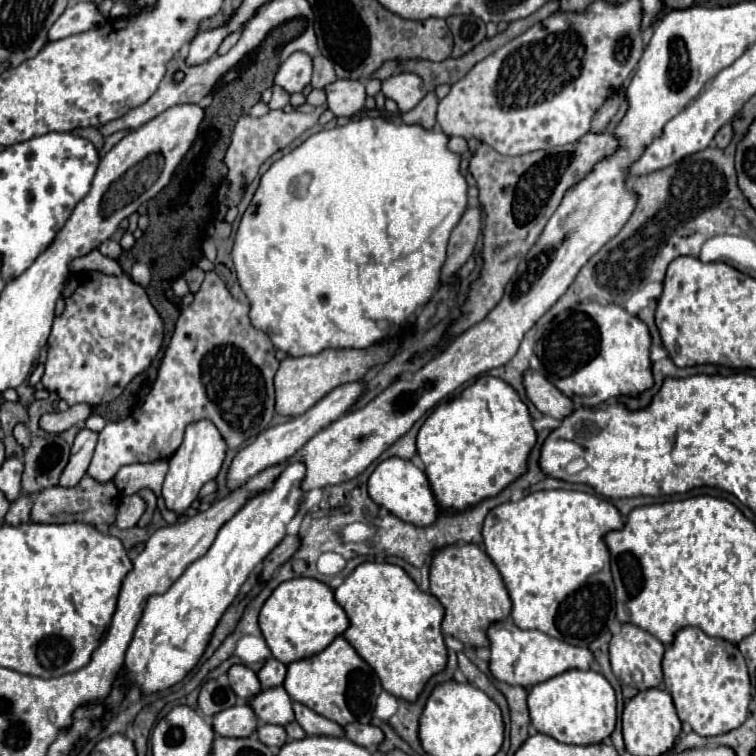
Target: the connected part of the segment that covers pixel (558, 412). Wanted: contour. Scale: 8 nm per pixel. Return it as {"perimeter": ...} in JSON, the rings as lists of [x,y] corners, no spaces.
{"perimeter":[[[528,368],[524,372],[524,390],[528,400],[542,412],[548,414],[552,418],[566,418],[574,406],[572,400],[568,396],[564,396],[562,392],[558,392],[558,388],[554,388],[554,384],[550,384],[540,372]]]}

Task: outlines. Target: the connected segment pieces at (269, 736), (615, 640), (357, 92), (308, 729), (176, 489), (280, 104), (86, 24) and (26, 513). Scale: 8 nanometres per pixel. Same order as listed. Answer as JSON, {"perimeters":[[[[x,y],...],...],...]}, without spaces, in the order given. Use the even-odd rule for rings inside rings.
{"perimeters":[[[[264,724],[264,726],[258,726],[256,728],[256,736],[258,740],[262,740],[262,744],[266,746],[276,746],[280,748],[284,742],[286,742],[286,732],[282,726],[276,726],[276,724]]],[[[622,624],[620,632],[612,636],[610,640],[610,664],[612,672],[618,680],[636,686],[638,690],[648,690],[656,688],[662,682],[662,654],[666,646],[652,636],[650,632],[634,626],[634,624]],[[636,670],[640,672],[640,678],[636,678]]],[[[336,80],[324,88],[326,104],[334,116],[354,116],[364,108],[364,84],[360,80]]],[[[294,702],[292,708],[294,708],[296,722],[302,726],[302,730],[306,734],[310,734],[310,736],[312,734],[318,734],[318,736],[342,736],[342,726],[338,726],[336,722],[332,722],[332,720],[320,716],[320,714],[316,714],[314,710],[306,708],[304,704]]],[[[200,420],[200,422],[190,424],[186,428],[182,446],[168,460],[170,462],[170,470],[168,470],[166,480],[162,484],[162,498],[164,498],[166,506],[170,510],[182,514],[196,500],[200,488],[220,472],[220,466],[224,462],[224,454],[226,454],[226,442],[224,442],[224,438],[220,436],[218,428],[212,422]]],[[[276,84],[272,86],[272,100],[270,100],[270,108],[284,108],[290,102],[290,94],[284,88],[278,88]]],[[[78,2],[76,6],[66,8],[64,14],[52,24],[52,28],[48,30],[48,42],[98,28],[102,22],[106,22],[106,18],[100,16],[98,6],[94,2]]],[[[20,494],[14,502],[10,502],[10,510],[8,510],[4,522],[12,524],[12,526],[28,522],[30,520],[30,508],[32,508],[32,496]]]]}

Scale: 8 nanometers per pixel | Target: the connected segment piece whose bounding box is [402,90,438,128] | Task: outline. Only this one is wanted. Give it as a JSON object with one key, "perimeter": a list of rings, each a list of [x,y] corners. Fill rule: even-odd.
{"perimeter":[[[430,90],[418,106],[414,106],[412,110],[402,114],[402,120],[406,124],[422,124],[424,128],[434,128],[436,126],[436,106],[438,106],[438,98],[434,94],[434,90]]]}

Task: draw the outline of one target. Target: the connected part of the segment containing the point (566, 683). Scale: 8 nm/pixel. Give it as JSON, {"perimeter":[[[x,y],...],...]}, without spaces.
{"perimeter":[[[566,670],[534,684],[528,692],[532,726],[562,744],[596,744],[616,728],[616,696],[610,682],[594,670]]]}

